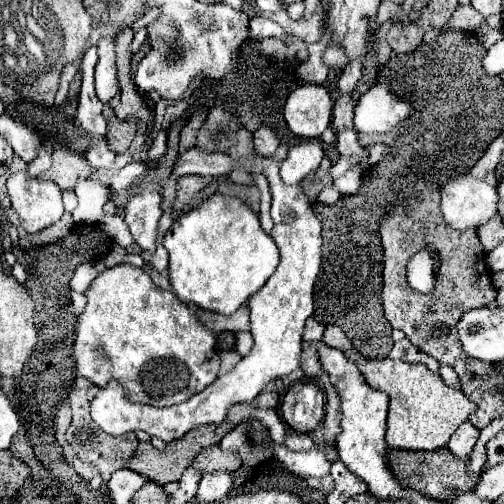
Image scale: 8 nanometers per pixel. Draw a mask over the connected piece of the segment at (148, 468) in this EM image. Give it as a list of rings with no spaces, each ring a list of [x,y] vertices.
[[[272,392],[272,394],[268,394],[268,396],[264,396],[264,394],[258,396],[258,398],[254,400],[254,404],[238,404],[238,406],[230,408],[228,418],[224,420],[224,424],[218,424],[218,426],[216,426],[216,424],[210,424],[210,426],[204,424],[204,426],[200,426],[200,428],[194,428],[194,430],[190,430],[186,436],[182,436],[180,440],[168,442],[164,450],[156,450],[150,442],[140,442],[138,448],[136,448],[136,452],[134,452],[134,456],[126,462],[126,468],[128,468],[128,470],[134,470],[134,472],[146,476],[148,480],[158,482],[158,484],[178,482],[180,476],[182,476],[182,472],[194,462],[194,458],[196,458],[204,448],[208,448],[208,446],[212,446],[212,444],[218,444],[218,442],[224,438],[224,434],[228,434],[238,422],[246,420],[248,414],[250,414],[250,410],[254,410],[256,406],[272,406],[272,408],[276,408],[276,406],[278,406],[278,398],[280,398],[278,392]]]

